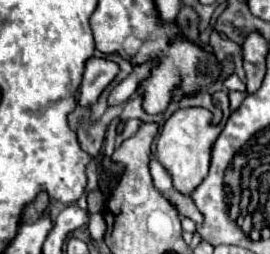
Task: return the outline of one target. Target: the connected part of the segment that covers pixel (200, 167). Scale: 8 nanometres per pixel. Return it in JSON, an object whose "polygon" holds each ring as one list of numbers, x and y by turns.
{"polygon":[[218,91,212,95,215,99,214,105,222,111,222,119,219,125,213,125,213,113,209,109,201,107,187,107,187,109,177,109,163,125,159,139,157,139,157,159,167,171,173,175,173,185,177,191,189,195,205,177,211,165,211,149,213,143,217,141,219,133,223,131,230,114,228,93]]}

